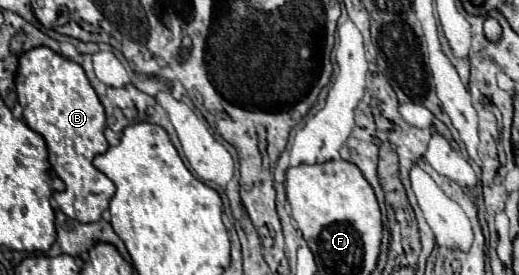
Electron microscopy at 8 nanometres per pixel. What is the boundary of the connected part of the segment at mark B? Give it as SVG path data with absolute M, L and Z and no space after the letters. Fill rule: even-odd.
M36 47L20 57L16 93L24 109L26 125L46 141L52 173L66 185L62 193L54 195L54 201L70 219L80 223L100 221L102 211L108 209L116 189L112 187L112 181L92 165L92 159L108 149L108 141L104 137L106 113L96 91L86 79L84 69L48 47Z

